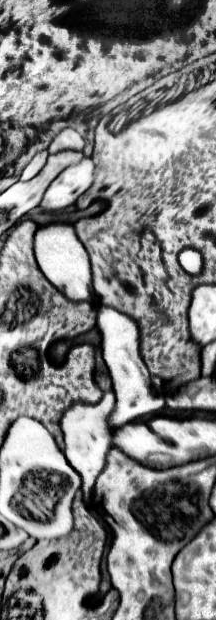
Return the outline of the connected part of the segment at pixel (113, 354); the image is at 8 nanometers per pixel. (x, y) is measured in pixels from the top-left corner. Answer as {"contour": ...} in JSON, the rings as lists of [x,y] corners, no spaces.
{"contour":[[[99,305],[97,309],[97,327],[101,331],[101,349],[103,349],[103,359],[109,369],[109,375],[113,379],[113,391],[115,391],[115,409],[109,417],[109,427],[111,431],[121,429],[127,423],[139,421],[143,417],[149,417],[153,413],[161,413],[165,409],[165,397],[157,395],[151,387],[149,371],[139,355],[139,329],[137,325],[117,309]]]}

